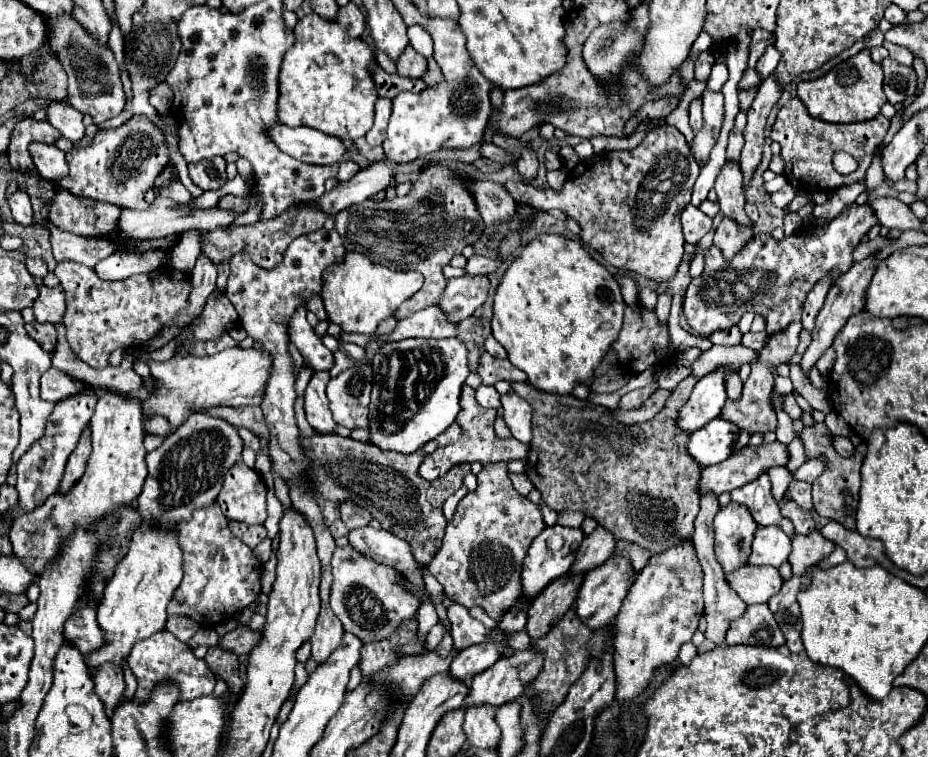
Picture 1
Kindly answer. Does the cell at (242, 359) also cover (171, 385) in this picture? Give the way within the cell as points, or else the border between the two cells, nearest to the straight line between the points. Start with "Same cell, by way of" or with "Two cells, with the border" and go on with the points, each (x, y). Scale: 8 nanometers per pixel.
Same cell, by way of (213, 364), (174, 384)

